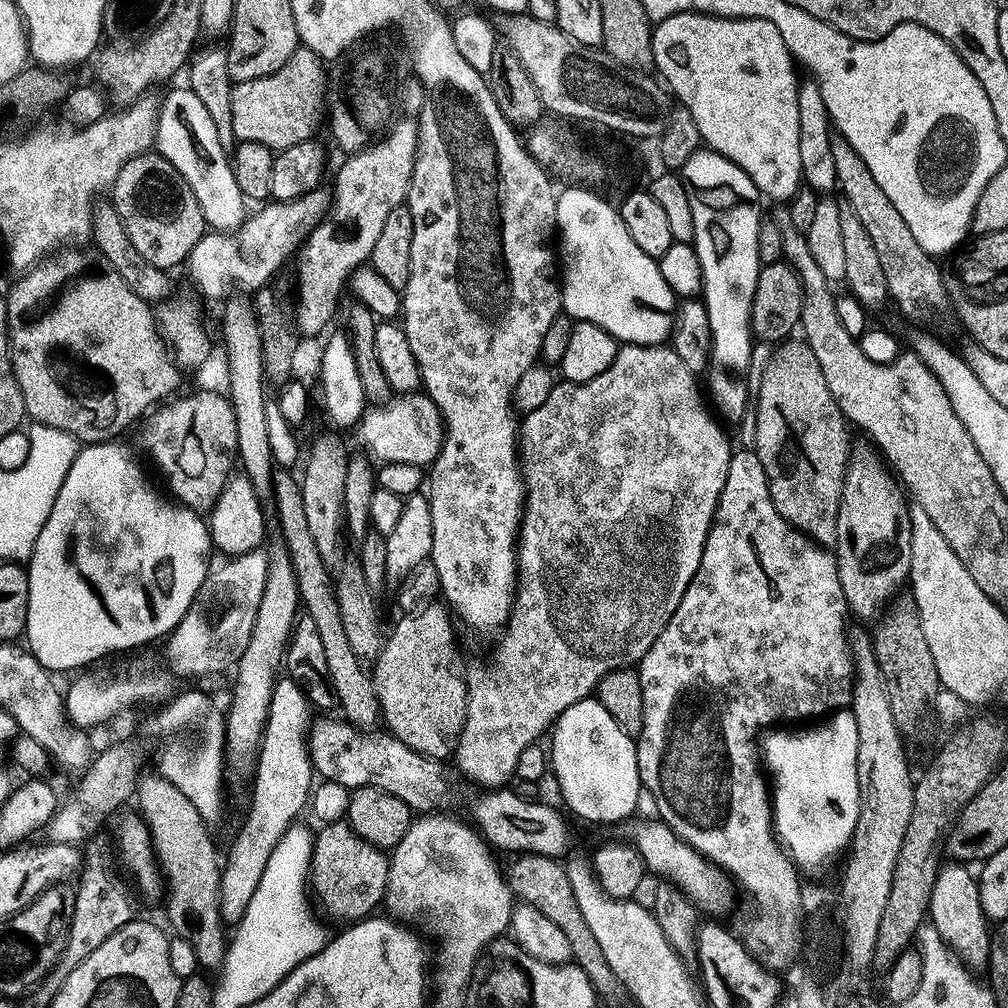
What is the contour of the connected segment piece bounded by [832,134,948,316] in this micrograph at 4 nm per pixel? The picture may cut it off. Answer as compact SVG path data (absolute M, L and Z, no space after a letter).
M839 134L833 135L834 146L834 170L836 171L836 183L839 195L844 196L854 208L854 213L862 222L863 229L870 234L874 242L875 252L878 253L879 261L882 262L882 271L888 283L888 295L908 316L920 316L924 308L932 312L935 308L945 307L948 300L946 276L935 259L929 256L922 246L918 246L918 238L910 234L910 226L902 222L902 214L894 210L894 202L882 194L882 186L874 182L870 170L866 170L866 164L862 158Z

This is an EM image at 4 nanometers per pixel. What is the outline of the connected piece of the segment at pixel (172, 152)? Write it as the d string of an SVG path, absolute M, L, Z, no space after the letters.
M188 86L176 88L162 96L160 113L156 119L154 148L172 163L174 170L182 174L182 178L186 178L186 186L194 190L194 198L198 198L205 225L218 232L236 232L246 219L246 197L242 190L238 190L229 153L218 142L217 127L214 126L209 111Z

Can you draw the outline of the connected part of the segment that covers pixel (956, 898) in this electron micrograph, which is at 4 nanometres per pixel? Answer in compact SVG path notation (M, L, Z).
M948 862L936 873L934 888L930 894L927 919L930 927L938 930L940 940L952 949L960 963L969 969L981 970L988 967L988 955L990 954L990 922L982 914L982 902L978 899L978 886L976 876L968 873L963 863Z

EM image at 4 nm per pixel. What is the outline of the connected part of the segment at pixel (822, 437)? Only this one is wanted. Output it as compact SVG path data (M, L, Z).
M803 339L781 343L759 376L760 385L754 388L754 451L766 470L770 498L797 532L821 546L835 545L839 500L850 461L849 425L826 386L814 350Z

